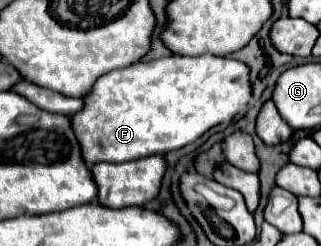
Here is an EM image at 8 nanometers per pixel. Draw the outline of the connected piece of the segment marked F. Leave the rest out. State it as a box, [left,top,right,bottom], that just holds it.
[71,54,253,166]

